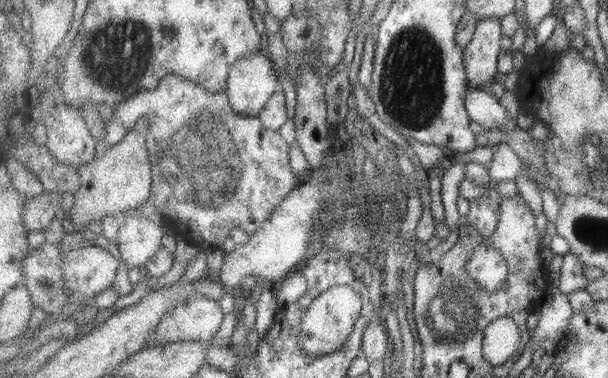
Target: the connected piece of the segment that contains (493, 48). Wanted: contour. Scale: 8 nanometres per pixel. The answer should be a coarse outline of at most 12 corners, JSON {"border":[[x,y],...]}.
{"border":[[502,18],[482,19],[463,58],[470,85],[490,89]]}

